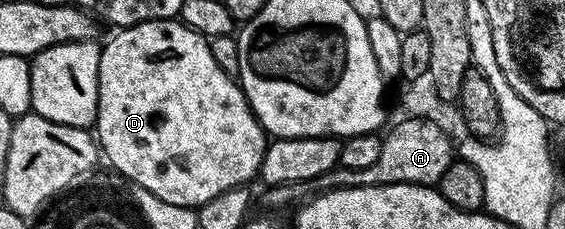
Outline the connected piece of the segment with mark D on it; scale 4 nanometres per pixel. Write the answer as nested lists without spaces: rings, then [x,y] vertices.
[[[159,18],[158,20],[150,20],[149,22],[139,22],[137,26],[125,26],[107,43],[103,43],[100,52],[100,63],[98,64],[98,112],[96,113],[96,120],[94,123],[94,134],[98,139],[99,149],[108,157],[107,165],[116,169],[118,172],[124,176],[133,187],[149,190],[154,196],[158,196],[162,200],[166,200],[166,204],[178,204],[179,206],[191,206],[193,208],[199,208],[202,204],[206,204],[206,200],[214,200],[214,196],[218,196],[222,192],[226,192],[230,188],[235,186],[243,186],[245,184],[251,183],[251,178],[255,179],[260,172],[260,165],[264,159],[264,147],[266,145],[266,131],[263,126],[261,126],[260,121],[256,119],[255,112],[250,108],[248,103],[248,98],[245,96],[244,91],[240,89],[239,81],[233,75],[222,72],[222,68],[218,68],[218,60],[214,60],[214,52],[212,51],[209,39],[205,38],[203,34],[194,32],[185,26],[183,22],[177,20],[176,18]]]

